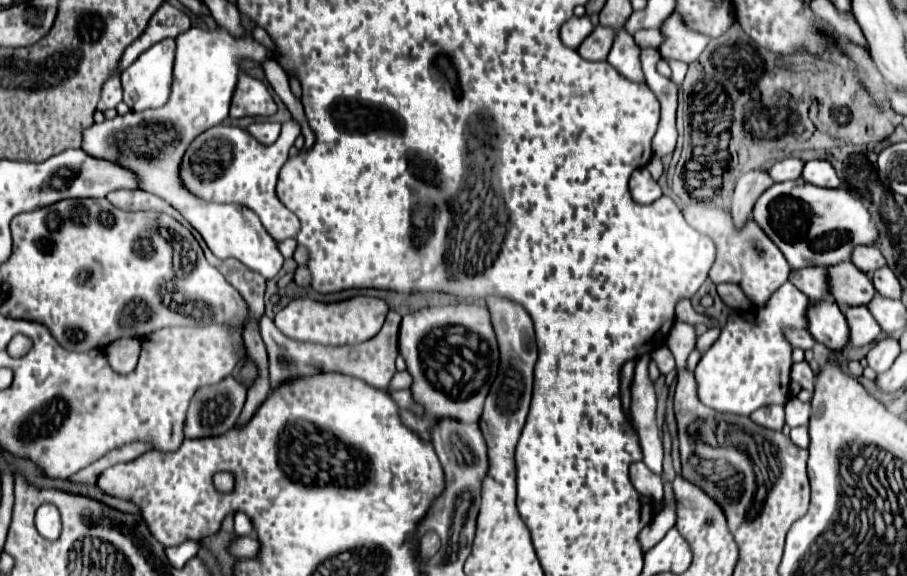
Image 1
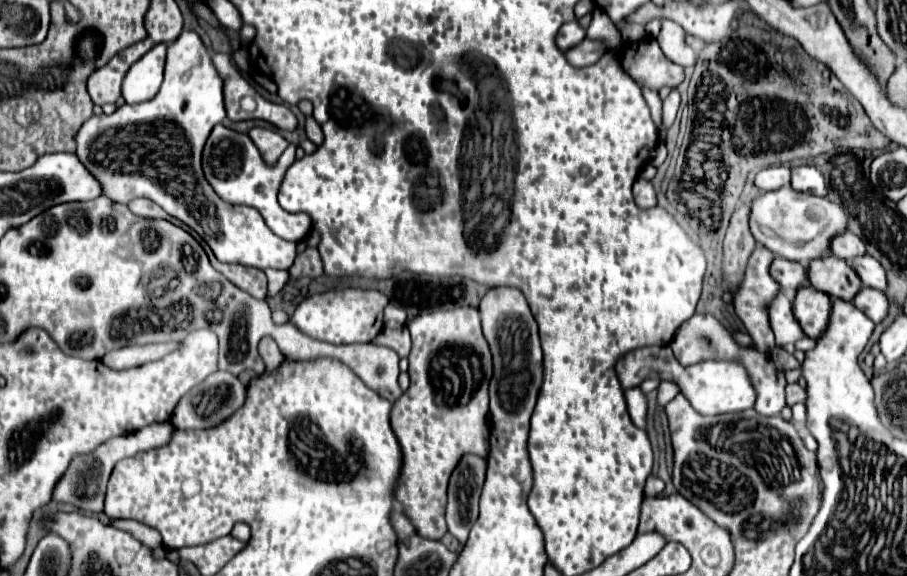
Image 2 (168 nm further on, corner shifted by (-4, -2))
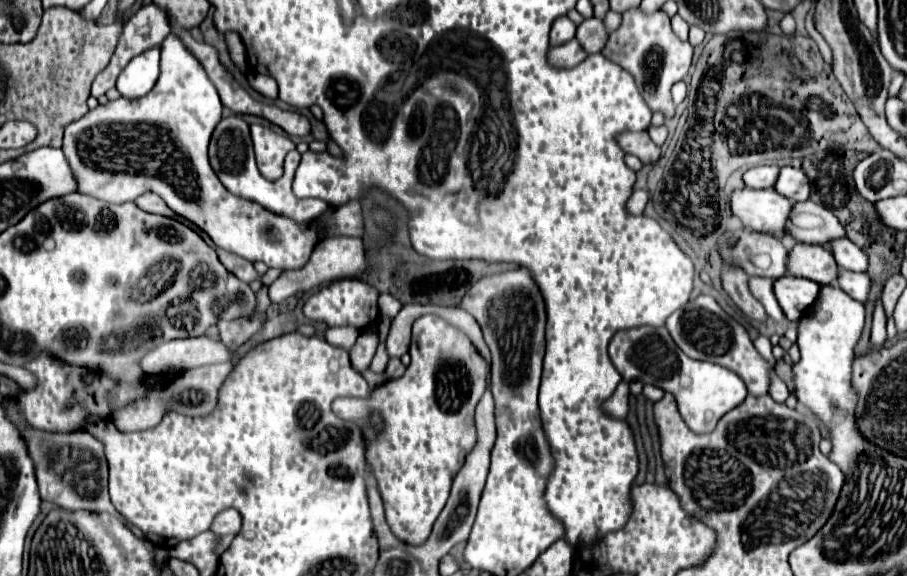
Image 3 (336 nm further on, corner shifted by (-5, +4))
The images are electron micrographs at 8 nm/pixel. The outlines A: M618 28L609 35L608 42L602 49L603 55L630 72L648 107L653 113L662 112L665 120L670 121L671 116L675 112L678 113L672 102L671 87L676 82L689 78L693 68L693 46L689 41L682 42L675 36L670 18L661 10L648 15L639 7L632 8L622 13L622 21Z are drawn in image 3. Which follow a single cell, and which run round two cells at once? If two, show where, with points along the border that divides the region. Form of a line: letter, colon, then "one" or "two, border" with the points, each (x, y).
A: one

